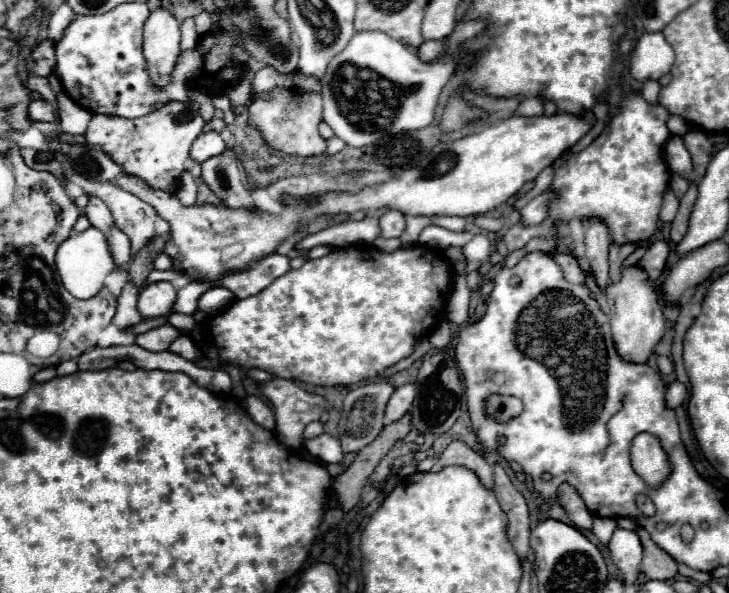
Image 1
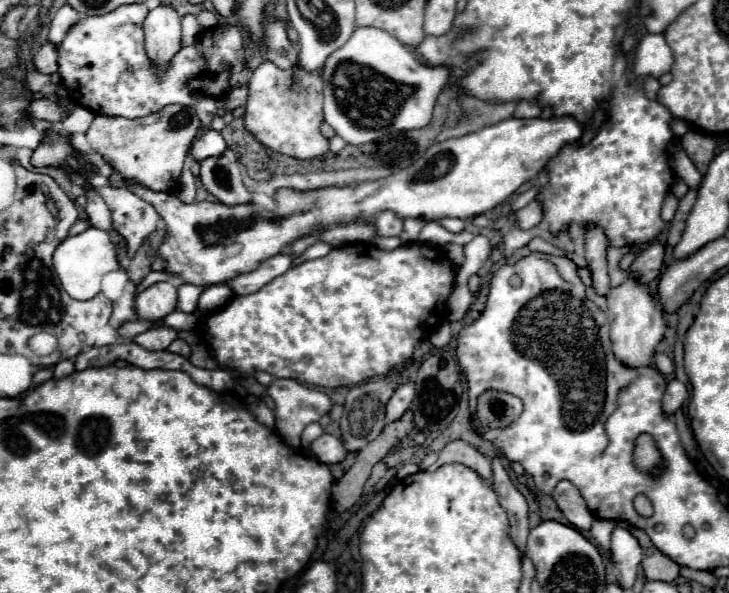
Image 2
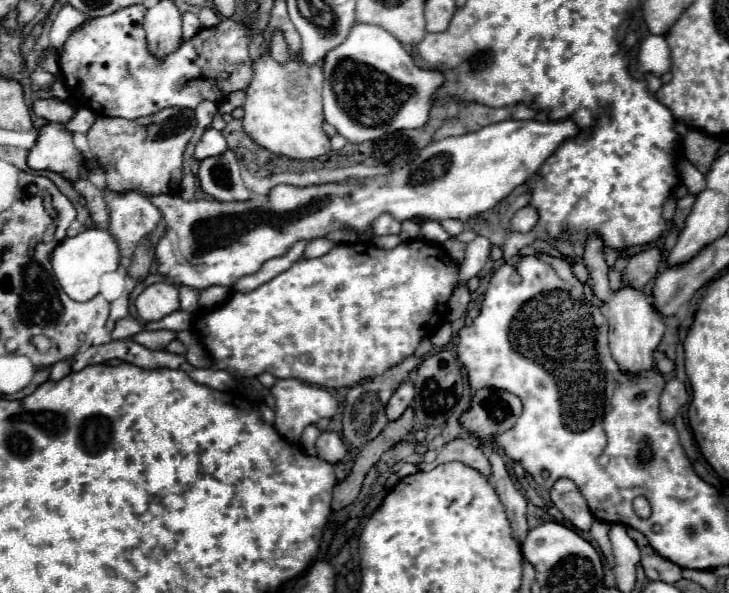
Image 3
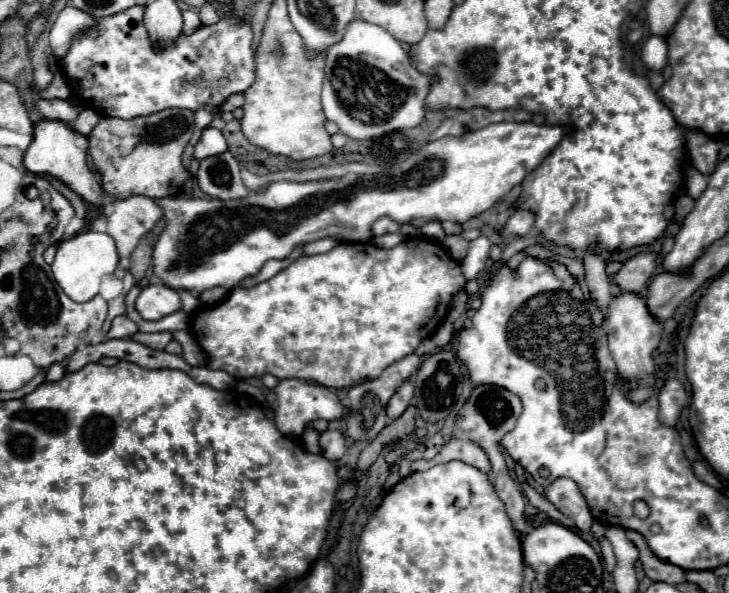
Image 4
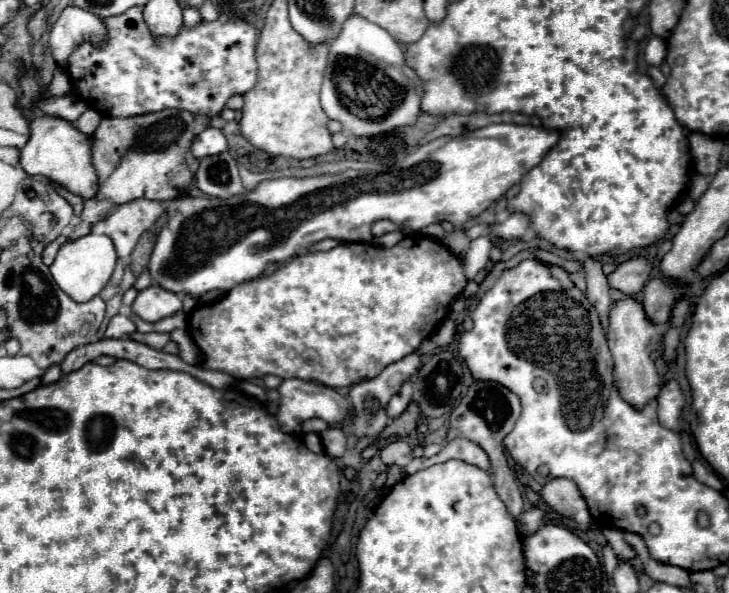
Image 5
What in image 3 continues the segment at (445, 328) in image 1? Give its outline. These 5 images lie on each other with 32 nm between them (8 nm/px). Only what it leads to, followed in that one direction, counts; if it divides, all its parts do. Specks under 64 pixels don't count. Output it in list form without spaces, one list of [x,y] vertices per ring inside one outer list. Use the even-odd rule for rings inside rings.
[[[444,322],[444,324],[436,330],[436,334],[434,334],[430,340],[432,340],[432,344],[438,346],[438,348],[446,346],[446,344],[452,340],[452,328],[450,328],[450,322]]]

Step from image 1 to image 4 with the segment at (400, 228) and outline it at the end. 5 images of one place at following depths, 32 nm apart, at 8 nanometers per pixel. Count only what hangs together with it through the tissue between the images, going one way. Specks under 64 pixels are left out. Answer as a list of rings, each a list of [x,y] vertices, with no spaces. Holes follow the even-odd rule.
[[[378,218],[378,220],[372,224],[372,234],[374,234],[374,236],[398,232],[398,230],[400,230],[400,224],[398,224],[398,222],[392,222],[392,218]]]

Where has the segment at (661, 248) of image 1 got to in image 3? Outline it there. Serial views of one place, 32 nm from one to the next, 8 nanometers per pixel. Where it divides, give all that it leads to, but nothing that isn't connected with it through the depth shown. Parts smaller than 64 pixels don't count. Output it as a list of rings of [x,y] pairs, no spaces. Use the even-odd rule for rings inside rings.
[[[656,246],[632,256],[624,274],[624,284],[630,284],[634,288],[644,288],[650,280],[656,278],[660,258],[662,254],[660,254],[660,248]]]

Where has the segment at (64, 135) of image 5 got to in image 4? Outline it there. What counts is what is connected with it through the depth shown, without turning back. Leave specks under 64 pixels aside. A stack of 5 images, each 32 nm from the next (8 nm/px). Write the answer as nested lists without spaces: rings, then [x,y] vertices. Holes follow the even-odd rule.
[[[44,120],[44,122],[36,124],[34,126],[34,142],[30,144],[30,148],[24,154],[24,166],[32,174],[52,174],[52,176],[60,178],[74,192],[78,192],[88,204],[104,208],[104,192],[102,192],[100,184],[92,178],[94,172],[86,164],[86,152],[74,144],[74,138],[76,138],[76,132],[64,122]]]

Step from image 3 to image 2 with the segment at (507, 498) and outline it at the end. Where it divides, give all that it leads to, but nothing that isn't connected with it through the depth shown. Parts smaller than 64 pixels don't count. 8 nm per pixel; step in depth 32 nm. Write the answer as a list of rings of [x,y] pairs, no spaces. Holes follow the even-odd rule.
[[[496,458],[492,462],[492,468],[494,468],[492,488],[498,494],[500,506],[508,514],[510,538],[516,544],[518,552],[524,556],[526,554],[526,540],[528,540],[528,532],[530,532],[530,526],[528,526],[528,504],[526,504],[524,496],[512,484],[512,480],[508,478],[508,472],[504,470],[500,458]]]

